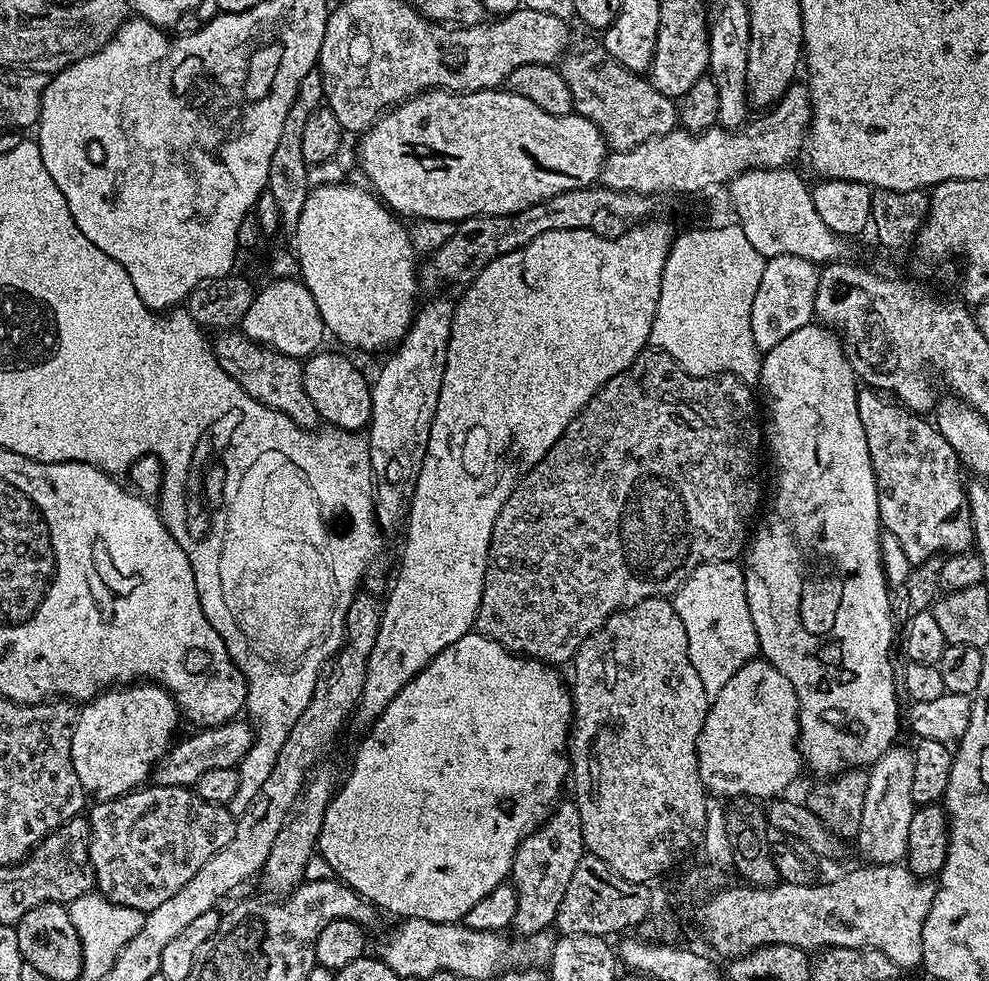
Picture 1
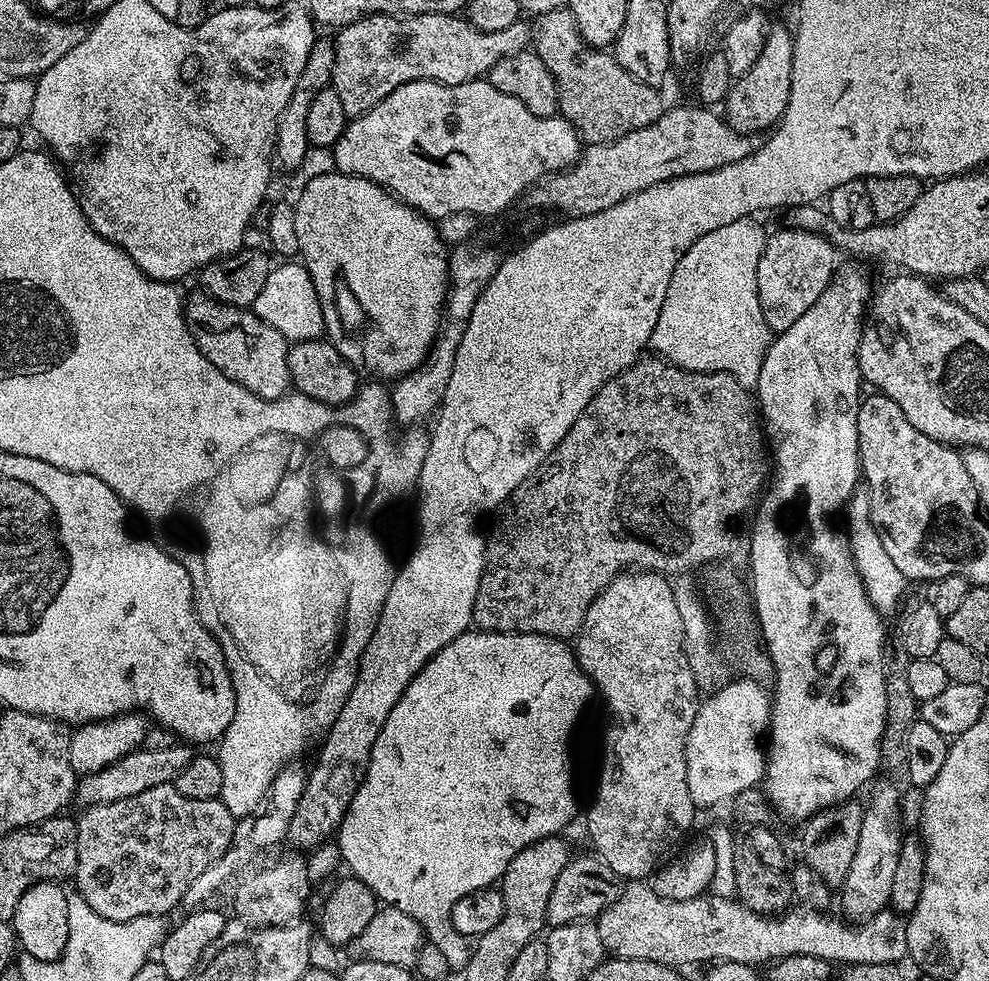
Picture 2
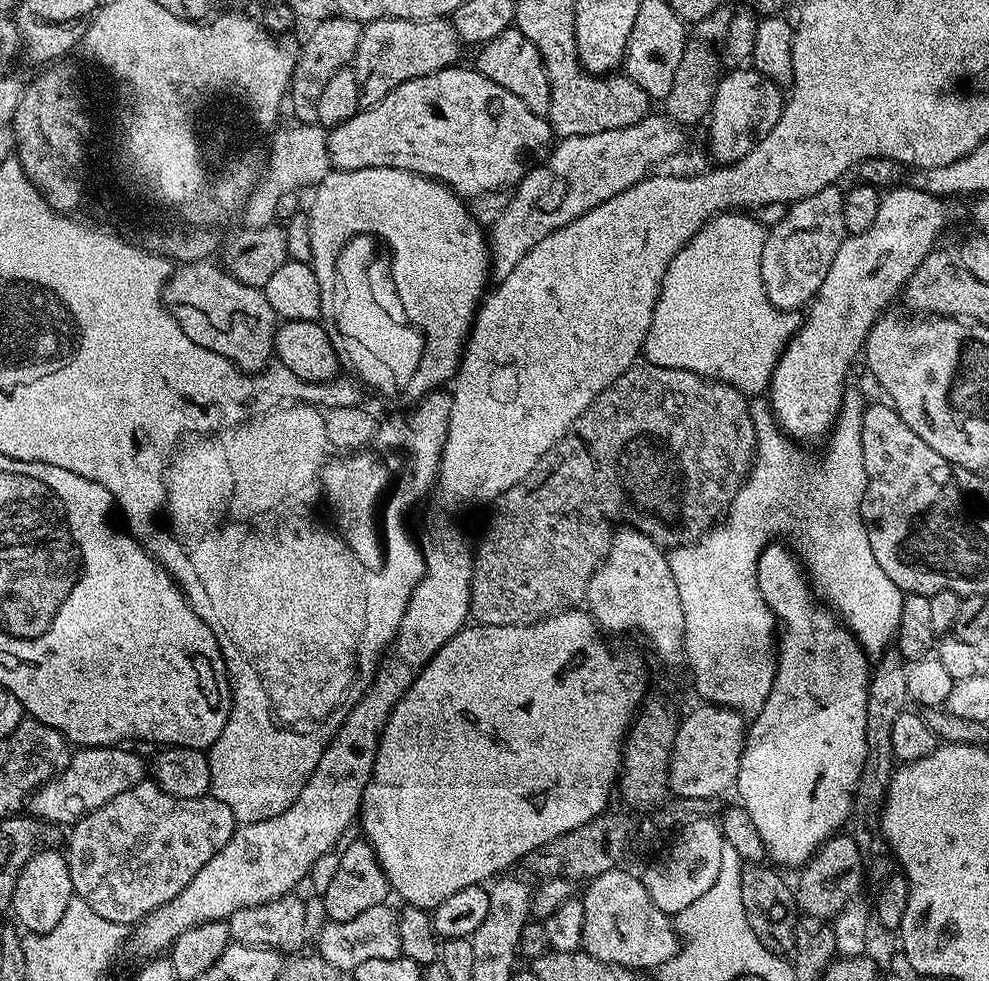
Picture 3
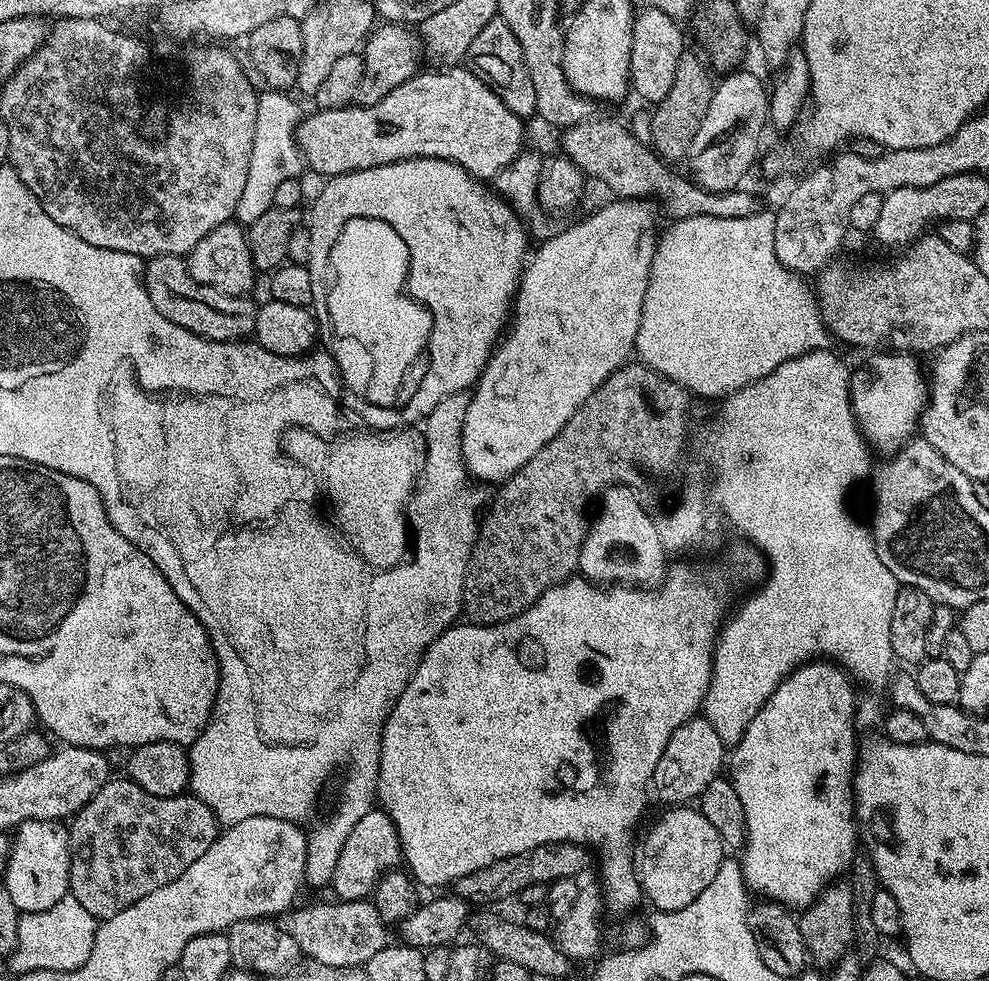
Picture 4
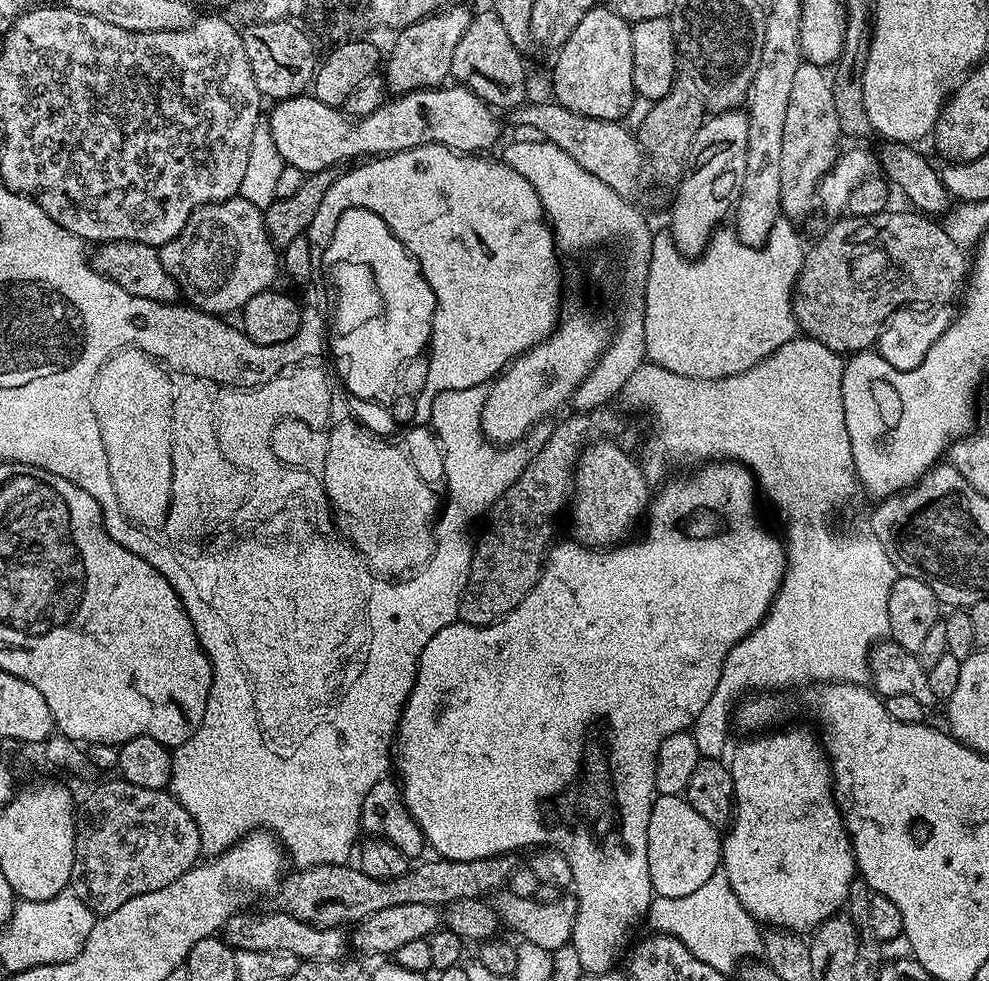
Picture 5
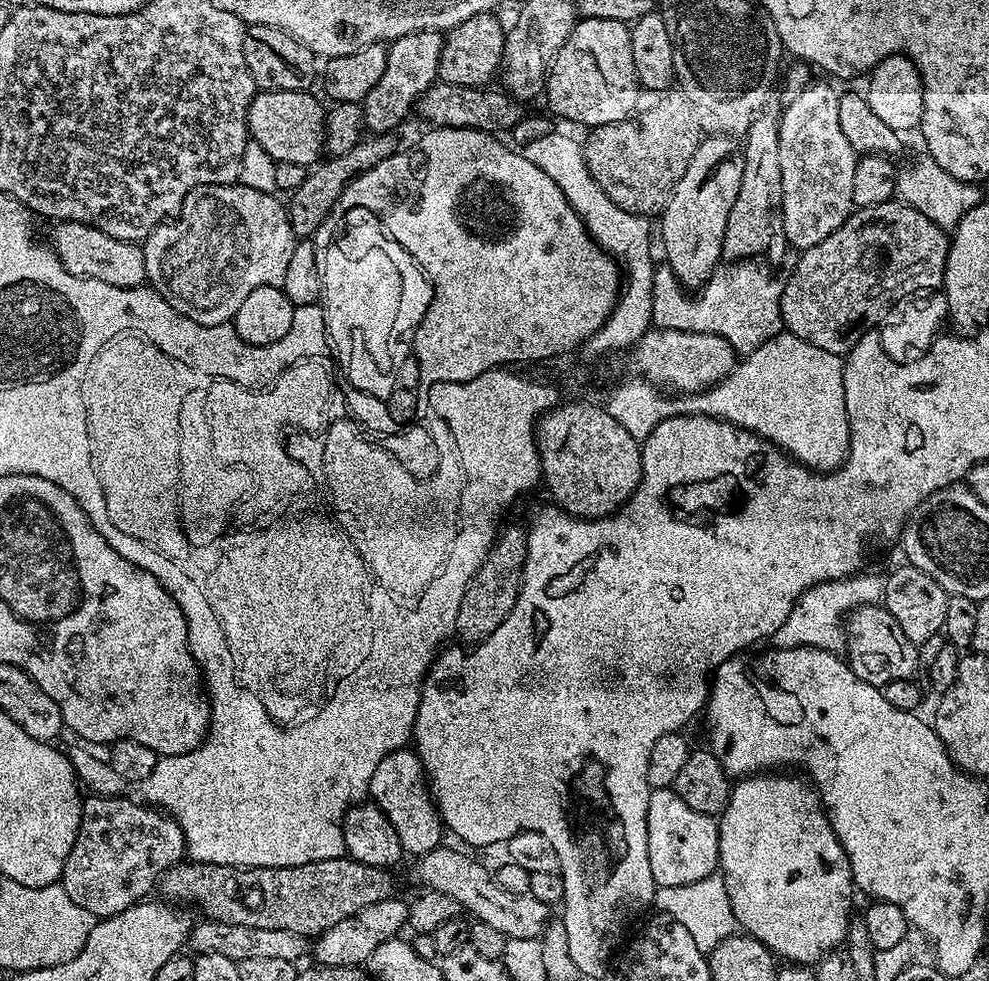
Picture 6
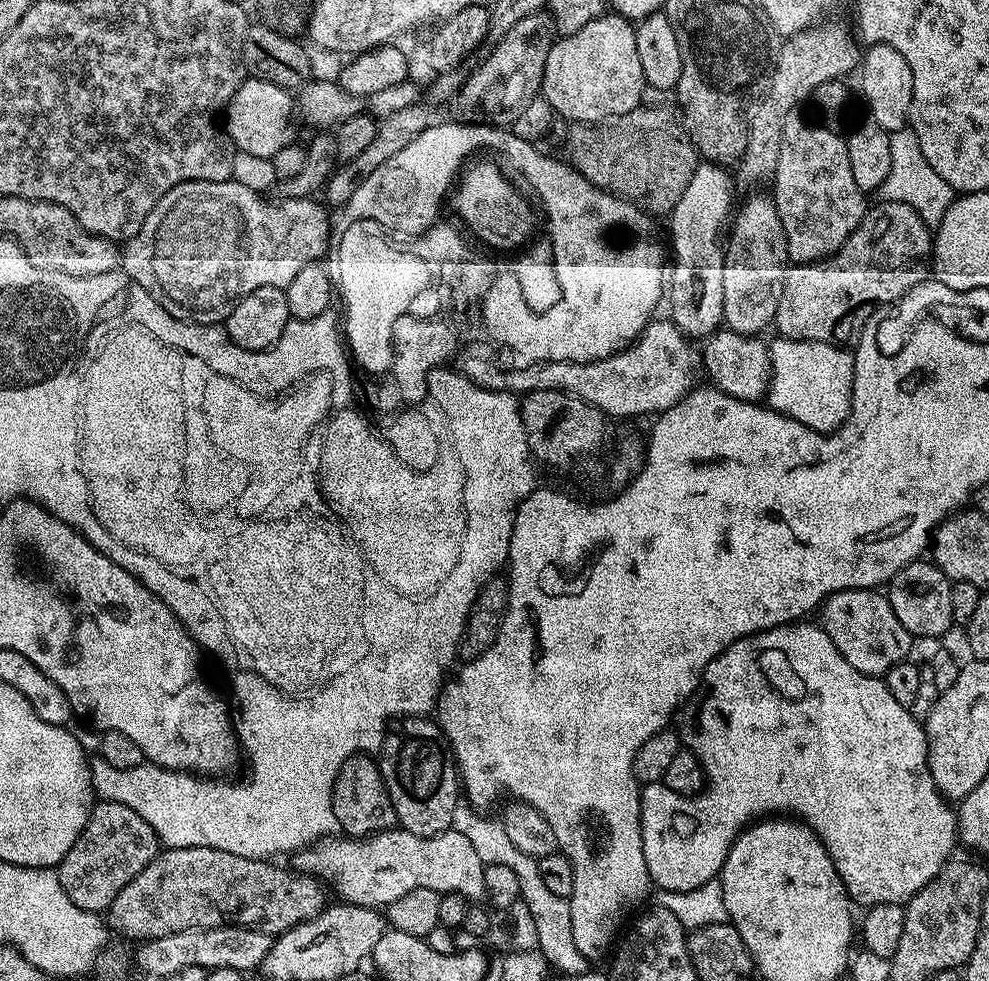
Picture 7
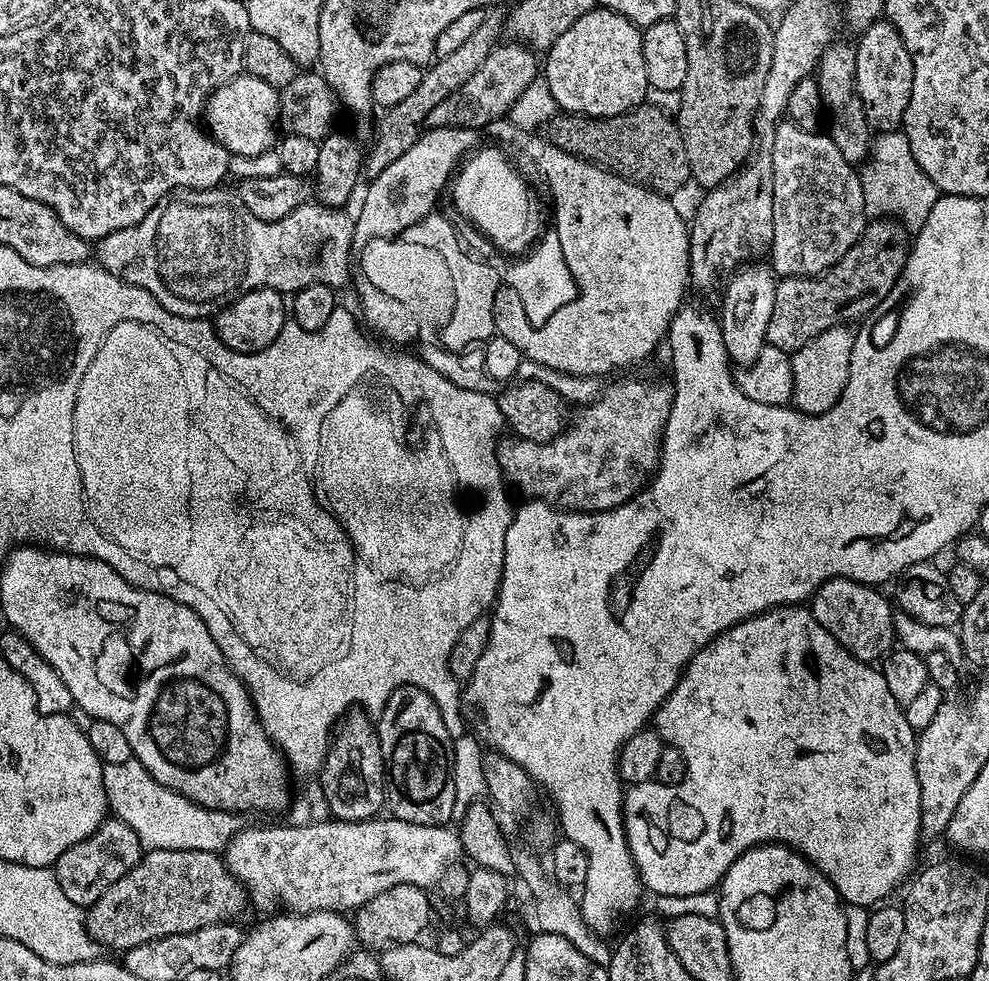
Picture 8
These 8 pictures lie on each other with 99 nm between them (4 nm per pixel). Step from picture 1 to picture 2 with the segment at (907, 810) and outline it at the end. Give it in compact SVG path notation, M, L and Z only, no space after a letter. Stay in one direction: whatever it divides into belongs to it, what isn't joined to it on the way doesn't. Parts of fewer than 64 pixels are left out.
M883 783L871 785L872 793L868 796L868 802L863 805L864 817L854 860L850 862L849 872L842 885L844 893L840 896L840 904L844 907L843 915L855 925L874 919L878 913L889 907L890 885L894 882L894 873L898 866L898 850L902 839L900 792L895 783Z

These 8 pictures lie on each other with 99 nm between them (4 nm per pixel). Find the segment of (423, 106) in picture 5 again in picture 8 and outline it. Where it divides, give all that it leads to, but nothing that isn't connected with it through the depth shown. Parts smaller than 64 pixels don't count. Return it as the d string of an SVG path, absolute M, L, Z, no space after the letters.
M247 74L238 75L230 84L213 90L202 117L208 135L233 156L253 156L269 151L278 140L279 119L279 91L262 82L262 78Z

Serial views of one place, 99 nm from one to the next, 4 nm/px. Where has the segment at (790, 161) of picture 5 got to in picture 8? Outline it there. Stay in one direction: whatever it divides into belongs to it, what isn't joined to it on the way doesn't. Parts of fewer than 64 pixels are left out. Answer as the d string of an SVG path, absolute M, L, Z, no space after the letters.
M781 122L776 125L772 165L774 166L774 238L772 239L770 249L772 271L780 278L786 276L819 276L827 268L833 268L850 251L854 246L854 242L858 242L858 238L865 230L866 213L864 210L864 195L862 194L860 172L857 171L853 164L846 162L846 158L842 158L841 152L838 151L838 146L834 146L831 136L820 130L814 132L802 130L798 125L791 122Z

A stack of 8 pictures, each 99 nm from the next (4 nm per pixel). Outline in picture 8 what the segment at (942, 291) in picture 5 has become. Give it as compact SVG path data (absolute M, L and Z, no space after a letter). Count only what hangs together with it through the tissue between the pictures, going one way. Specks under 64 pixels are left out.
M876 218L865 227L864 232L854 242L854 246L843 256L833 268L827 268L819 276L786 276L777 283L774 294L774 314L770 314L768 327L768 343L783 352L794 353L806 342L818 338L826 330L837 327L841 323L840 315L864 316L867 312L875 313L880 303L892 292L892 287L901 283L904 267L908 261L910 232L899 220Z

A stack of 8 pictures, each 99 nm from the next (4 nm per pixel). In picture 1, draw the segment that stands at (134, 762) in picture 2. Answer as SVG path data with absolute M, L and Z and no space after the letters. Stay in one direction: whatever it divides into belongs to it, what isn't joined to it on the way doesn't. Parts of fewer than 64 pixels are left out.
M247 719L228 720L213 728L200 728L193 736L185 740L177 739L167 754L156 763L150 777L153 785L174 786L175 788L192 788L206 774L206 770L226 770L236 768L242 758L252 749L254 728Z

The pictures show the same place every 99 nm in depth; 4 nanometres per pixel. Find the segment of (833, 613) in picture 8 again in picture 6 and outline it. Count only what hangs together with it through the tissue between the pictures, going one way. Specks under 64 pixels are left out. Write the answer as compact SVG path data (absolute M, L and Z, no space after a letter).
M879 603L861 604L859 608L852 609L846 617L843 630L846 637L847 664L862 682L870 682L875 688L883 689L884 685L890 682L910 680L917 675L915 673L917 645L910 643L906 634L902 634L902 626L898 626L898 622L894 622L894 614L890 614L888 609Z

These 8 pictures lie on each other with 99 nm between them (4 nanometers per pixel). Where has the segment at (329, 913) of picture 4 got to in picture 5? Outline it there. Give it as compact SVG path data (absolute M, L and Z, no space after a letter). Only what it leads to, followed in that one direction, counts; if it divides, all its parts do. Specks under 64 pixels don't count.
M268 912L265 916L244 916L248 914L237 914L229 918L223 929L223 939L227 940L234 950L266 950L267 952L289 952L300 959L306 960L340 960L344 951L349 951L350 940L343 927L339 928L315 928L312 924L302 922L283 912Z

